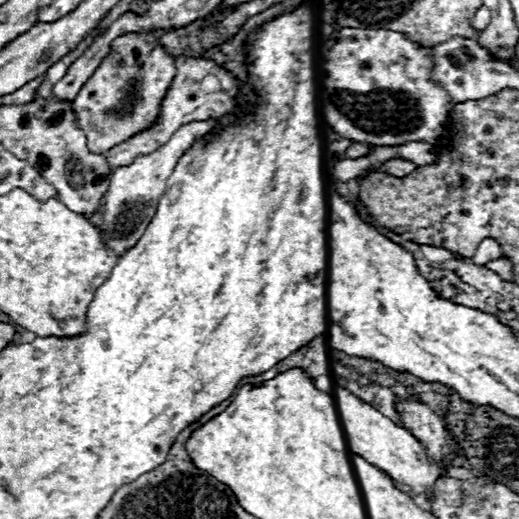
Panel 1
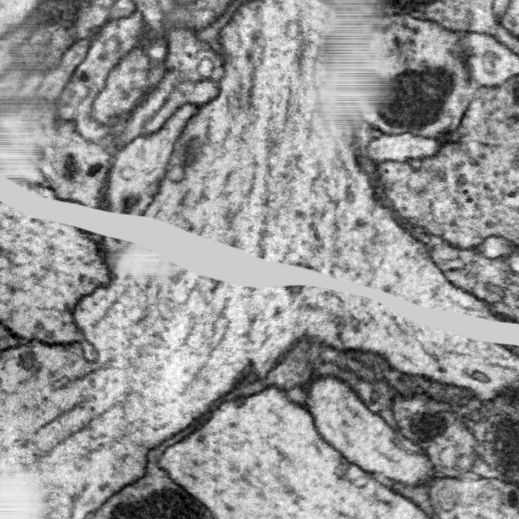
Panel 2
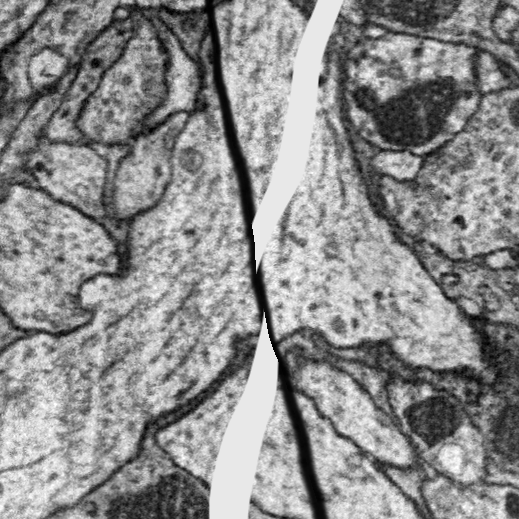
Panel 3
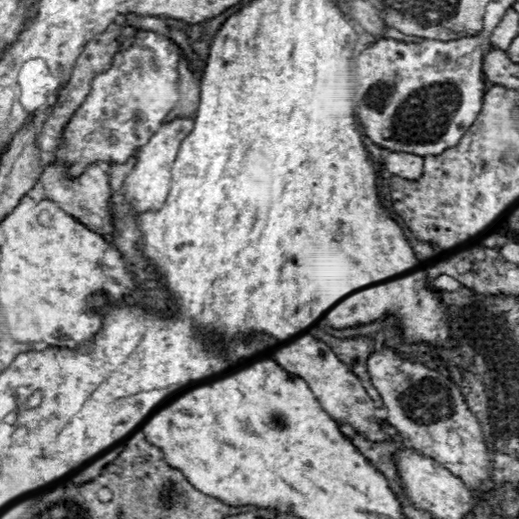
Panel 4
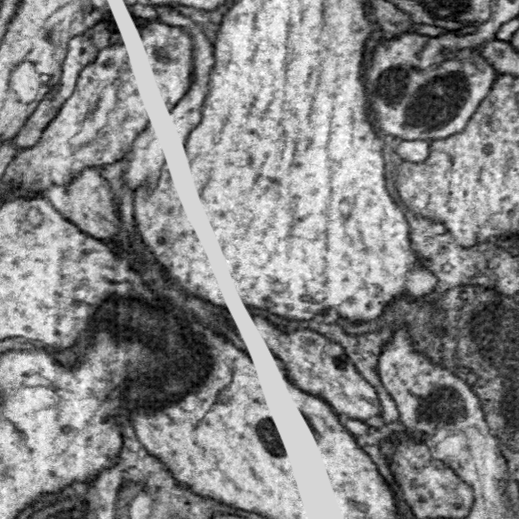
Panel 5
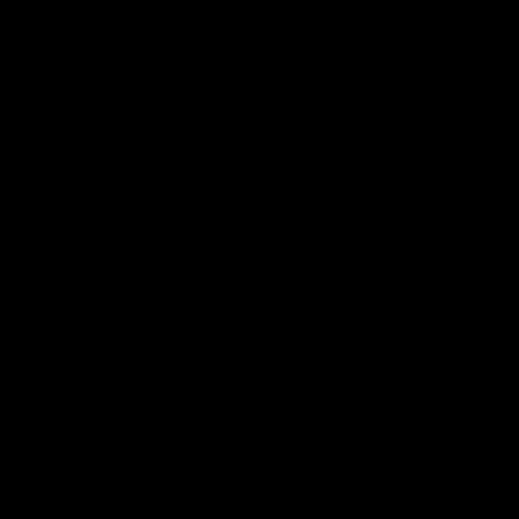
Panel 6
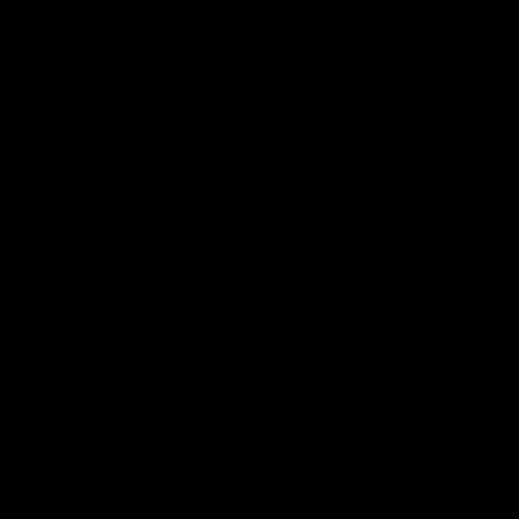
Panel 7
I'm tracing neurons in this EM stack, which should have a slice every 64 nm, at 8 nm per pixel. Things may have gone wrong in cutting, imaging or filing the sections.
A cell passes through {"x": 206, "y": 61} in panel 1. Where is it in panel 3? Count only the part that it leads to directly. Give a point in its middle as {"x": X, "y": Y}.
{"x": 182, "y": 78}

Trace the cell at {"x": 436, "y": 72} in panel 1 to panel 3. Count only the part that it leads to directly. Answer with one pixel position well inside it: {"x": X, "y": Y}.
{"x": 491, "y": 79}

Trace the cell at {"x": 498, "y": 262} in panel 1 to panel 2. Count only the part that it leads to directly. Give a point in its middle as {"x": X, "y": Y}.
{"x": 518, "y": 261}

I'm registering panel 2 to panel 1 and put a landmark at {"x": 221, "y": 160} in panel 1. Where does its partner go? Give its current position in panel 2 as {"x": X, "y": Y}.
{"x": 218, "y": 147}

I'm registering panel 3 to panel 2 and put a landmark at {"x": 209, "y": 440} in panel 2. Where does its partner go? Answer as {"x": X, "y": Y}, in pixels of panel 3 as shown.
{"x": 216, "y": 416}

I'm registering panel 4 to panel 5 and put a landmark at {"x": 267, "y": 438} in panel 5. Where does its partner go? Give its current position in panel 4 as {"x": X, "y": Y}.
{"x": 271, "y": 422}

